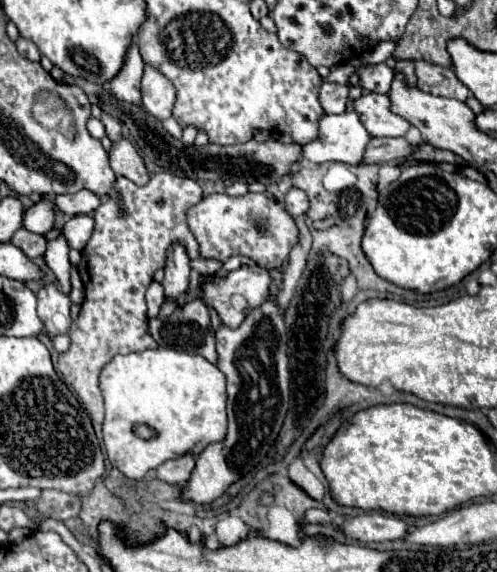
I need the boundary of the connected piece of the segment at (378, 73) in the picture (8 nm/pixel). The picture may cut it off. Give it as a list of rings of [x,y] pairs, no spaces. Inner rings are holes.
[[[384,62],[374,64],[374,66],[366,66],[360,70],[360,86],[370,92],[388,94],[392,78],[394,78],[394,70]]]

